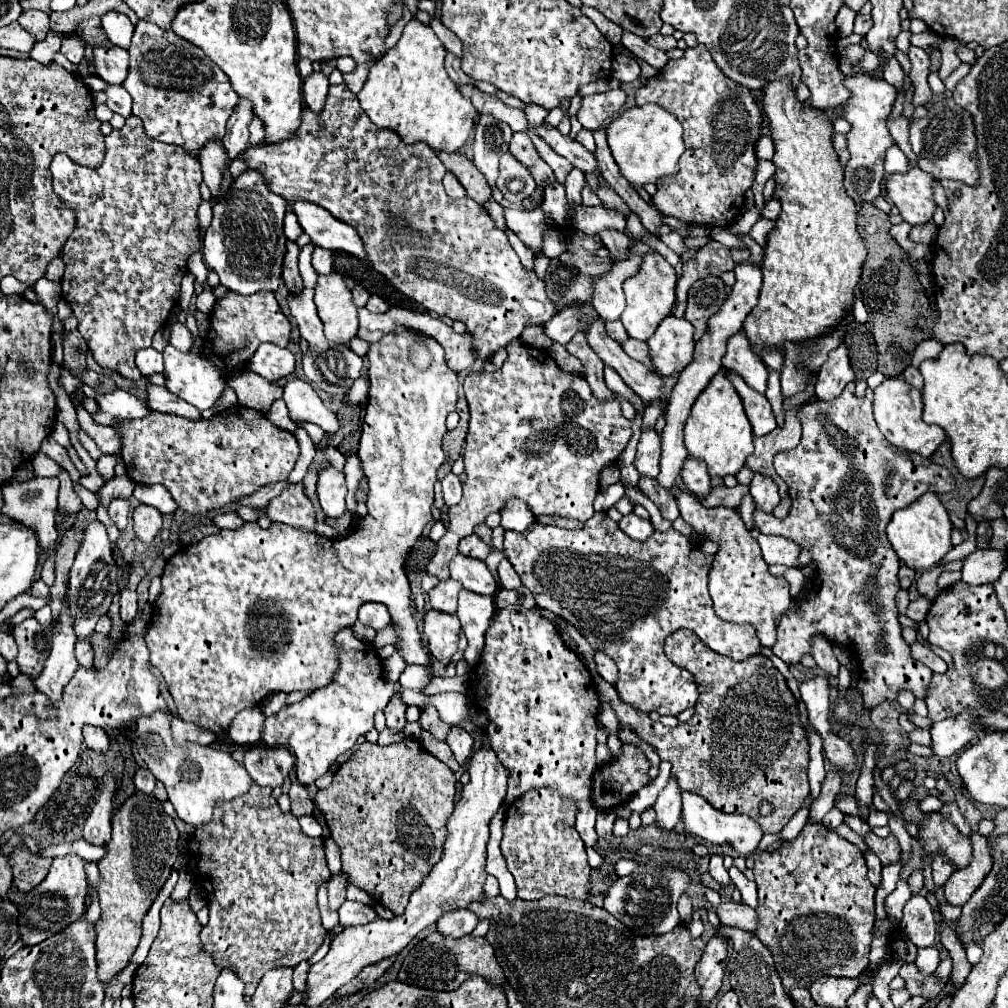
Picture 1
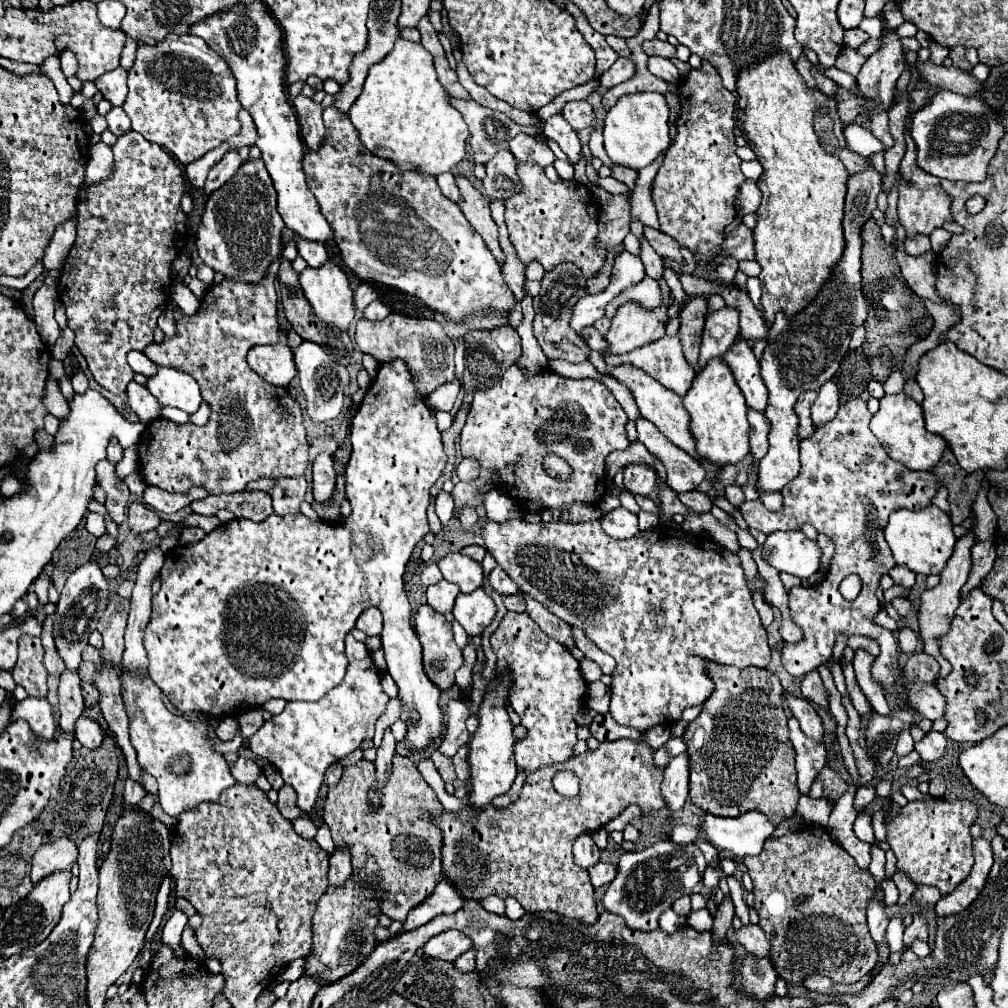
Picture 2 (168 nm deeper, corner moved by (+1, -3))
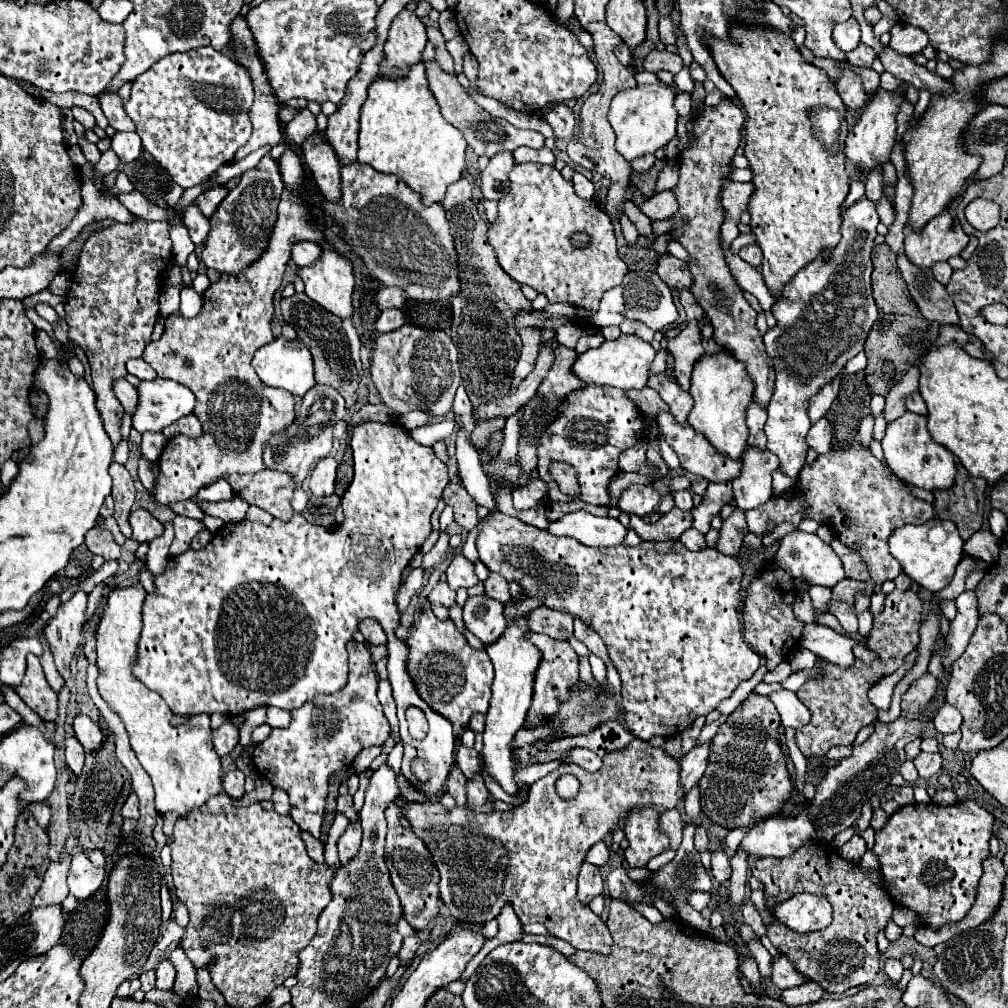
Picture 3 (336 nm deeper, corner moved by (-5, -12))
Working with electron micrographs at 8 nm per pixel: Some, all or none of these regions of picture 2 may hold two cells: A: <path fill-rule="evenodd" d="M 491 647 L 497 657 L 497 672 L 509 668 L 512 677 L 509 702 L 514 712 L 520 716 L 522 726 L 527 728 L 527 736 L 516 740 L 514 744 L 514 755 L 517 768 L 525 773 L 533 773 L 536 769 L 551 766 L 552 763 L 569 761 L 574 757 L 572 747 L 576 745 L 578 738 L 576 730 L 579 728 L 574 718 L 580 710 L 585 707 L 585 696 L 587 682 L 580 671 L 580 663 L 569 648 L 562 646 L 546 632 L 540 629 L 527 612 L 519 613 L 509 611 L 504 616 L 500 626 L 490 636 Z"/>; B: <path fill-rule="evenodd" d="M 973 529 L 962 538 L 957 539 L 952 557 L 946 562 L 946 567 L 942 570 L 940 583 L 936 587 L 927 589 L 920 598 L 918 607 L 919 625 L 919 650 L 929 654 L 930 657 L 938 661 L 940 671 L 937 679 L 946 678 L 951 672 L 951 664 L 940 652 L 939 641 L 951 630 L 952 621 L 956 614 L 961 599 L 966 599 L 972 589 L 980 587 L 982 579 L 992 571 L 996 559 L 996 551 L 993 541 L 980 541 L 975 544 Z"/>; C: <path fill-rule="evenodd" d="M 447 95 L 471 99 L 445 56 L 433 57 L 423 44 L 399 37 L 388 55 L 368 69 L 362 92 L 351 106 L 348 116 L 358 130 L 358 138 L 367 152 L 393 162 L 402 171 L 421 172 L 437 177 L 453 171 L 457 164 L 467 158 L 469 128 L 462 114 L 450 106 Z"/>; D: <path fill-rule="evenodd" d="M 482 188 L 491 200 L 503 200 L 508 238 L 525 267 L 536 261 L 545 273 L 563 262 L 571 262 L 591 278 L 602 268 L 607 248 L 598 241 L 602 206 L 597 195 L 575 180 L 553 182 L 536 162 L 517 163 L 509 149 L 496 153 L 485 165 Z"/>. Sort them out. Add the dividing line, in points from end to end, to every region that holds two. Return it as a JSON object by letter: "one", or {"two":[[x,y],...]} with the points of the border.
{"A":"one","B":{"two":[[974,542],[970,548],[971,564],[968,577],[960,589],[960,599]]},"C":{"two":[[433,57],[432,63],[437,80],[447,94]]},"D":{"two":[[517,163],[515,172],[519,177],[521,190],[504,201]]}}

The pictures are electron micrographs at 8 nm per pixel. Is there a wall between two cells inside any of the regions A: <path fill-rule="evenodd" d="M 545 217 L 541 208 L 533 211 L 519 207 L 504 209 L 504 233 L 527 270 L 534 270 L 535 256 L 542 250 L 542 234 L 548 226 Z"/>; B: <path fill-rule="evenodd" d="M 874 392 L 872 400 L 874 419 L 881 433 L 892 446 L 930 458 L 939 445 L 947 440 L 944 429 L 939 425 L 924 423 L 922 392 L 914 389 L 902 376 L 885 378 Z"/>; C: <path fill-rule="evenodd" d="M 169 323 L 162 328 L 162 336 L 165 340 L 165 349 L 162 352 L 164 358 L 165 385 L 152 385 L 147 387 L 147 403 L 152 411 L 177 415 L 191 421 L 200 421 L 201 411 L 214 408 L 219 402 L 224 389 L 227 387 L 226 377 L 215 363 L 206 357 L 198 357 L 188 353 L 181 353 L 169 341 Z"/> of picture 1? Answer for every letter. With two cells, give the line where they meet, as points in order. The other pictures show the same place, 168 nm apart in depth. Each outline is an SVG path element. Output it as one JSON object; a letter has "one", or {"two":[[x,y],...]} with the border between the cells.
{"A":{"two":[[506,227],[508,226],[514,230],[536,255]]},"B":"one","C":{"two":[[165,384],[169,391],[194,405],[200,411]]}}

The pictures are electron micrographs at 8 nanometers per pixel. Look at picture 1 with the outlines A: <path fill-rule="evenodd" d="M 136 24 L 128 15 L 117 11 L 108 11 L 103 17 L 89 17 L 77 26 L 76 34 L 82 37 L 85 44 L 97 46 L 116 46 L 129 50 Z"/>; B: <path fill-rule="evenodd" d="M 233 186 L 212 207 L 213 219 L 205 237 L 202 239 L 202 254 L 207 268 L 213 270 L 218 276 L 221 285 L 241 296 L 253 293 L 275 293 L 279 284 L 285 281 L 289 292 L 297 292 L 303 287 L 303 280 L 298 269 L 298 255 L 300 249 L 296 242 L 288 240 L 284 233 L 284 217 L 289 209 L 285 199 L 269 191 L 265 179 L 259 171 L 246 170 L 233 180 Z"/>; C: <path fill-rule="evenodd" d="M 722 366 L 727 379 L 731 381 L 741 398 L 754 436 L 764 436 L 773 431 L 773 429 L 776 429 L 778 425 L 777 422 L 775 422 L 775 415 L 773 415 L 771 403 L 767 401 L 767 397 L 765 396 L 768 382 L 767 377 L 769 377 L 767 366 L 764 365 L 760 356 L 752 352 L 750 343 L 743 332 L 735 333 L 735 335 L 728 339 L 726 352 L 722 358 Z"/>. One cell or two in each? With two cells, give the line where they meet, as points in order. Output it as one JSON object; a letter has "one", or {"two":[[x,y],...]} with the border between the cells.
{"A":{"two":[[100,17],[100,28],[111,44]]},"B":{"two":[[287,239],[281,267],[282,279]]},"C":{"two":[[725,371],[727,369],[734,370],[749,385],[764,394]]}}

